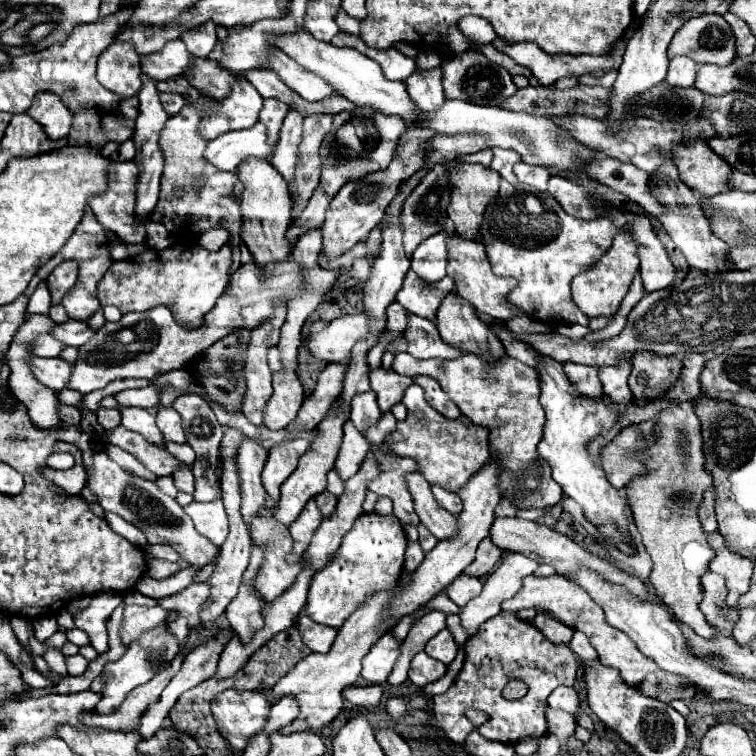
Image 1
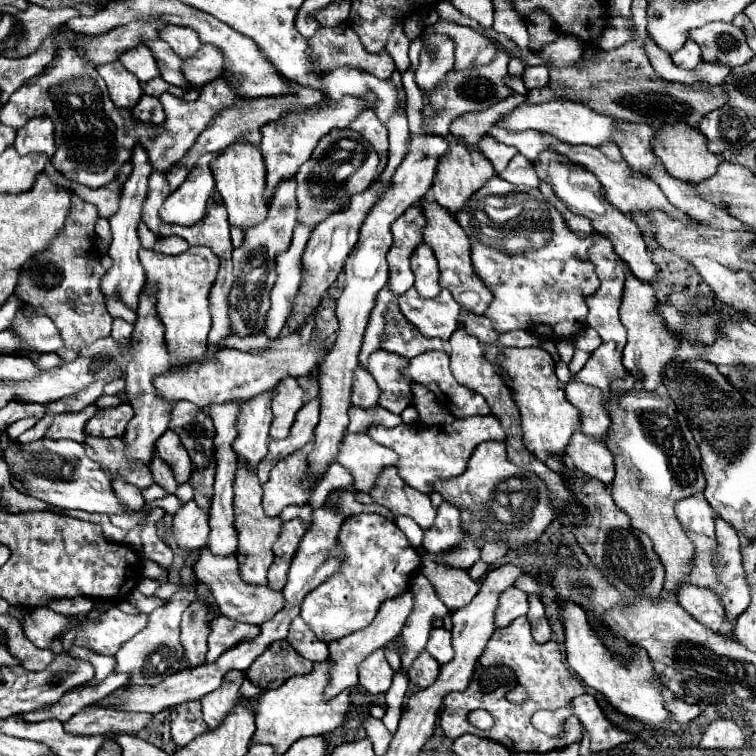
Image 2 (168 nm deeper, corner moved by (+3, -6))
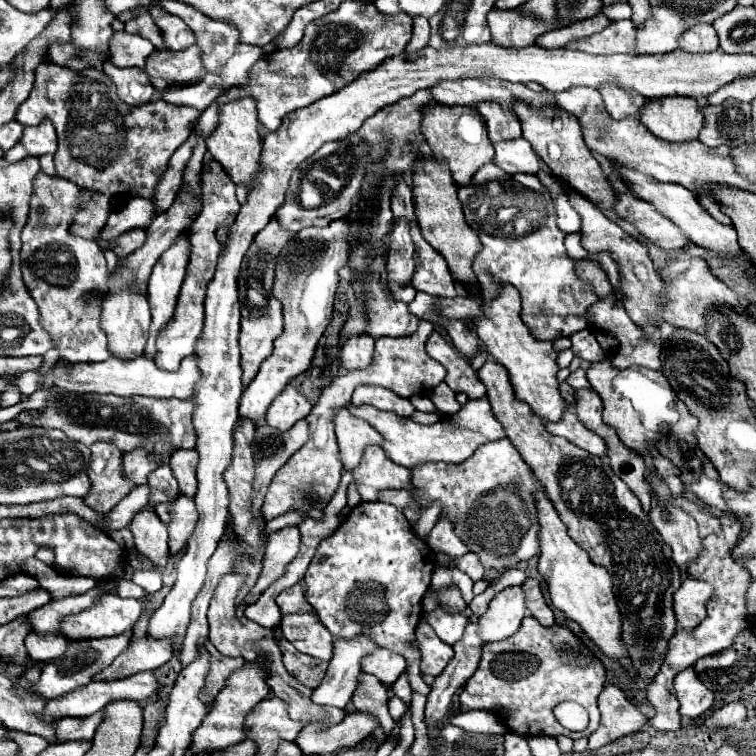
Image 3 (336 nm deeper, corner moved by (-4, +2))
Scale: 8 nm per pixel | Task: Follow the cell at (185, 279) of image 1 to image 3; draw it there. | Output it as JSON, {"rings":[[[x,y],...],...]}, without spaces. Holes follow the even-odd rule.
{"rings":[[[210,159],[210,167],[206,167],[206,175],[202,177],[204,189],[202,189],[202,211],[196,217],[196,221],[192,223],[190,231],[188,231],[188,241],[190,241],[190,261],[188,261],[188,269],[186,269],[186,277],[184,277],[184,285],[182,285],[182,295],[178,295],[178,303],[176,303],[176,311],[174,311],[174,319],[162,329],[162,335],[158,335],[158,355],[154,359],[154,363],[158,363],[158,367],[166,369],[166,371],[176,371],[180,367],[180,361],[186,355],[192,355],[196,349],[196,341],[202,335],[204,329],[204,297],[206,297],[206,287],[214,277],[216,265],[218,265],[218,255],[220,255],[220,243],[216,239],[216,229],[220,225],[232,225],[240,205],[236,201],[236,187],[234,183],[230,183],[230,179],[226,179],[226,175],[222,175],[222,167],[218,167],[218,163],[214,163],[214,159]]]}

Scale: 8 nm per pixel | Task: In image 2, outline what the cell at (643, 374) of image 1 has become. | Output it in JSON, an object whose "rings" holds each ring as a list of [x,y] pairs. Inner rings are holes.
{"rings":[[[627,271],[627,283],[623,289],[623,299],[621,299],[621,323],[627,329],[627,345],[623,349],[623,365],[633,373],[633,375],[641,375],[641,385],[643,389],[655,391],[661,383],[661,369],[675,357],[679,339],[675,339],[675,335],[671,335],[663,323],[659,323],[659,319],[655,319],[655,315],[651,315],[651,311],[655,311],[655,303],[657,303],[657,295],[651,283],[639,283],[639,279],[635,279],[635,275],[631,275],[631,271]]]}

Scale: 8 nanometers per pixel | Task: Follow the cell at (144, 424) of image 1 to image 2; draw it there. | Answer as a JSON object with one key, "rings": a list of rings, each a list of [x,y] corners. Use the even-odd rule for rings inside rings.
{"rings":[[[159,455],[153,457],[153,461],[151,461],[149,467],[151,467],[151,475],[153,475],[155,483],[157,483],[159,487],[163,487],[167,493],[175,493],[177,481],[175,481],[175,477],[173,477],[173,471],[171,471],[171,467],[169,467],[163,459],[159,459]]]}

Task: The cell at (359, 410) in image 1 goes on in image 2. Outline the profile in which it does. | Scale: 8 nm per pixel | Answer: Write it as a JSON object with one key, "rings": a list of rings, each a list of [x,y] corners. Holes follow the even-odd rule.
{"rings":[[[357,365],[353,379],[355,379],[355,383],[353,383],[353,393],[351,393],[351,403],[357,407],[363,407],[363,409],[377,405],[379,387],[377,387],[375,379],[371,377],[371,373],[363,371],[363,367]]]}

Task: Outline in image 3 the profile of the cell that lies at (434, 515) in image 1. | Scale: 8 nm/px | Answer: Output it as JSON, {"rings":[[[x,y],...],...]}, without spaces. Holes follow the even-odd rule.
{"rings":[[[368,447],[358,473],[354,473],[362,501],[378,501],[378,493],[384,489],[406,489],[416,501],[422,501],[410,479],[410,471],[388,459],[380,447]]]}

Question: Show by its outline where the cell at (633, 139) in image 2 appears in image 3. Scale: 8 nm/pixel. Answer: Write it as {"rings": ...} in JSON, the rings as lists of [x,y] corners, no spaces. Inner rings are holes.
{"rings":[[[602,87],[602,99],[606,103],[606,111],[612,119],[636,119],[640,121],[640,111],[646,105],[646,99],[640,95],[626,95],[624,91],[618,91],[618,87]]]}

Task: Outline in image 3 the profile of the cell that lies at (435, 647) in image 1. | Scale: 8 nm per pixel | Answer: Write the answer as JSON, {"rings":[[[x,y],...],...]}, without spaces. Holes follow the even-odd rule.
{"rings":[[[434,609],[428,615],[428,623],[446,645],[454,645],[456,641],[462,639],[462,633],[464,633],[464,627],[468,623],[468,617],[462,615],[462,613],[450,615],[450,613],[442,611],[442,609]]]}

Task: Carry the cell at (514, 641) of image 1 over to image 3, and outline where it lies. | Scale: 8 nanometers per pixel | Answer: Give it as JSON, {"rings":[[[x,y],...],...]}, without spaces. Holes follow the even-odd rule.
{"rings":[[[524,617],[520,629],[508,639],[484,643],[478,671],[468,679],[460,693],[460,711],[490,711],[506,725],[508,731],[526,739],[536,735],[564,735],[570,739],[590,737],[600,723],[596,699],[604,689],[604,679],[606,673],[602,663],[594,659],[594,653],[590,653],[590,649],[570,633],[570,629],[562,625],[542,627],[534,617]],[[576,657],[592,657],[592,663],[580,665]],[[564,699],[580,703],[590,713],[586,733],[572,733],[554,719],[552,709]]]}

